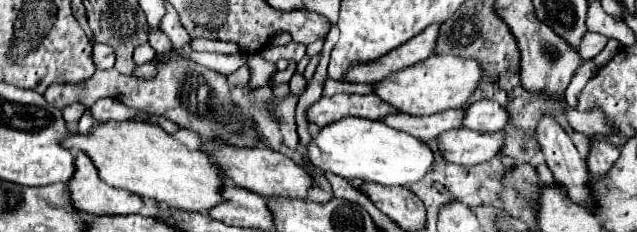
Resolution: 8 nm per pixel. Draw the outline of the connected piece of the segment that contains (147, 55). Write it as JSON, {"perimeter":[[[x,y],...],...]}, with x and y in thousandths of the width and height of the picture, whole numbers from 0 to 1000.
{"perimeter":[[[226,185],[226,194],[220,194],[214,220],[210,220],[210,272],[214,280],[223,280],[223,272],[232,272],[232,263],[239,263],[242,254],[242,211],[232,194],[232,185]]]}

